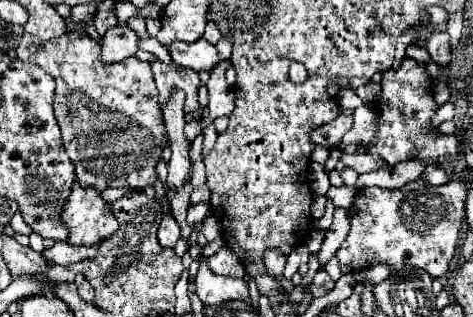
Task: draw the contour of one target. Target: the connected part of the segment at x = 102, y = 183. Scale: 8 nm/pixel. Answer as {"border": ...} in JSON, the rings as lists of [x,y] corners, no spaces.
{"border":[[[74,31],[50,41],[40,41],[32,35],[24,35],[20,45],[16,47],[16,57],[40,65],[54,77],[54,113],[62,131],[64,149],[76,167],[76,179],[80,181],[80,185],[92,185],[104,191],[122,185],[144,189],[146,185],[154,183],[154,167],[160,159],[162,145],[166,143],[166,129],[162,127],[162,111],[158,109],[158,89],[154,75],[146,61],[128,57],[118,63],[102,63],[98,41]]]}

